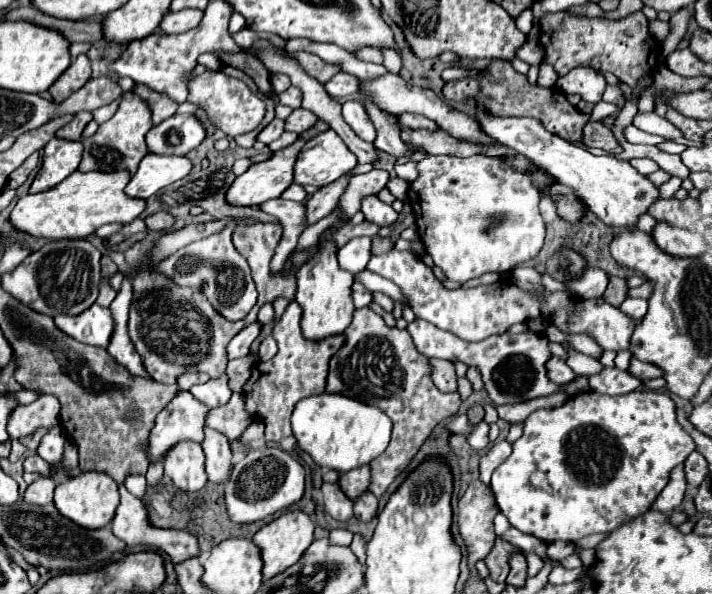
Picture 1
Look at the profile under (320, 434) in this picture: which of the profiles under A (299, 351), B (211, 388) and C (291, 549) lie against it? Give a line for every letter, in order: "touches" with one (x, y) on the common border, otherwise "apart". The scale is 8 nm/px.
A: touches (296, 403)
B: apart
C: apart

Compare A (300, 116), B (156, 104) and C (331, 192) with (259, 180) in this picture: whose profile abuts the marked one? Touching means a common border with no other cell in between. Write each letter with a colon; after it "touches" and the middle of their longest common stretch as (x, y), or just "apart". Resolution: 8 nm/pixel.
A: touches (310, 128)
B: apart
C: apart

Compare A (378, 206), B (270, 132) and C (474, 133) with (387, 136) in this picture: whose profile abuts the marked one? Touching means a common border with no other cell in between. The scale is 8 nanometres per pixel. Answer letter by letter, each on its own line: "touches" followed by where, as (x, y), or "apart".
A: apart
B: apart
C: touches (380, 106)

